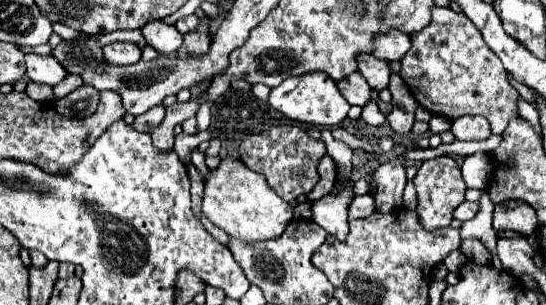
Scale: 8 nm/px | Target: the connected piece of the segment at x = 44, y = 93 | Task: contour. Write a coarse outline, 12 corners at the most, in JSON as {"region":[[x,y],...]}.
{"region":[[30,82],[26,92],[38,102],[52,102],[52,86]]}

